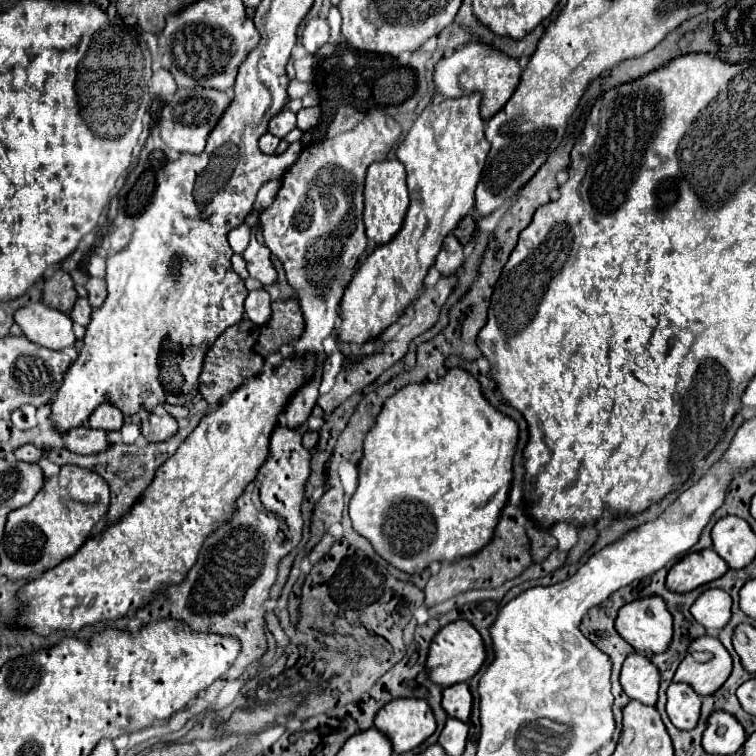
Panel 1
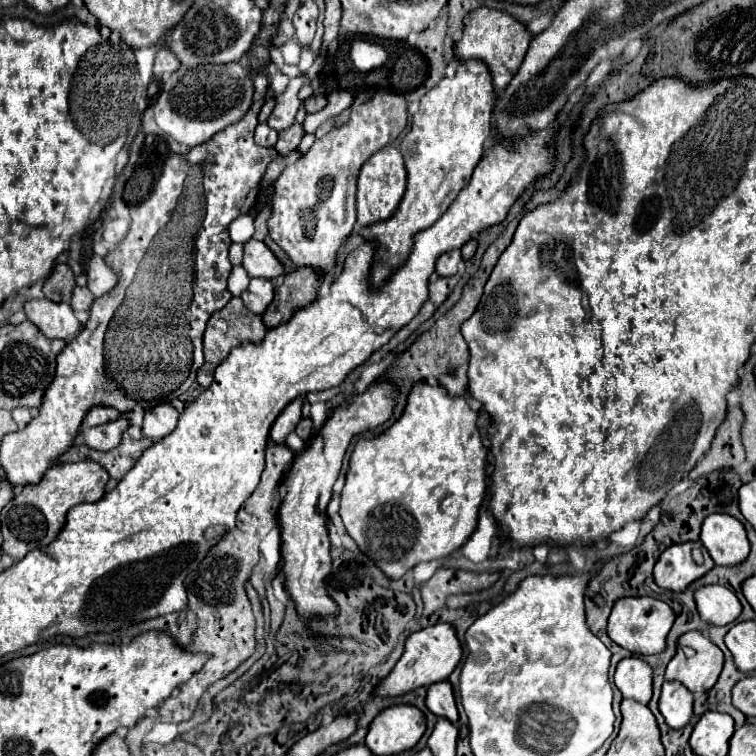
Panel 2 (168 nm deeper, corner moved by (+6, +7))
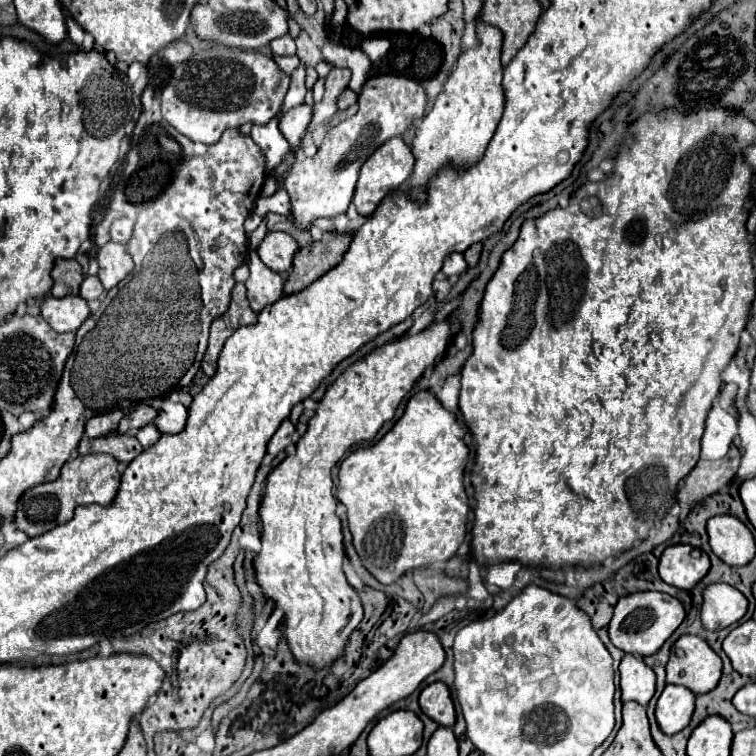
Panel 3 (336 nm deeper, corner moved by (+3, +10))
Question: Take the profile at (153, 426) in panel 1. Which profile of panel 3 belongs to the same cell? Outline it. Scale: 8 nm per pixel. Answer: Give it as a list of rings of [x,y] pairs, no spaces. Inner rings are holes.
[[[166,400],[156,418],[156,426],[162,434],[178,434],[184,430],[186,418],[188,418],[188,410],[180,402]]]

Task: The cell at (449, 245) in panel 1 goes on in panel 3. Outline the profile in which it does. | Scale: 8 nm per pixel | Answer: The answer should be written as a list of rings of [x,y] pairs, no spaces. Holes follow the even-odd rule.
[[[450,254],[446,260],[444,260],[444,266],[442,266],[442,272],[446,278],[458,278],[464,270],[468,268],[466,260],[462,254]]]

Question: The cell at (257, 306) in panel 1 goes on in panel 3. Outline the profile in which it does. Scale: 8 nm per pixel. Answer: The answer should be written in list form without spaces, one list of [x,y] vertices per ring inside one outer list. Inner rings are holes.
[[[250,252],[246,258],[250,266],[250,278],[246,280],[248,288],[248,302],[250,308],[258,314],[266,304],[272,304],[282,296],[284,290],[284,280],[278,272],[270,270],[256,252]]]

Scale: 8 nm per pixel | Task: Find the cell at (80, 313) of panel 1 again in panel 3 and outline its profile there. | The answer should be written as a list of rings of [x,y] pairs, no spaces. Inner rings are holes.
[[[86,276],[84,282],[82,282],[82,286],[80,286],[80,296],[84,300],[92,302],[92,300],[102,298],[102,294],[104,294],[104,288],[102,288],[98,276]]]

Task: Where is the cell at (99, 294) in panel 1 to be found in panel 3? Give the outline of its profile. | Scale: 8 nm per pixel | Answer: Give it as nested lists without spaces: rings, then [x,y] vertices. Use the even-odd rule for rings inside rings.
[[[108,242],[106,246],[102,246],[96,258],[100,264],[98,278],[106,290],[114,288],[134,268],[134,260],[130,258],[128,248],[122,244],[116,244],[116,242]]]

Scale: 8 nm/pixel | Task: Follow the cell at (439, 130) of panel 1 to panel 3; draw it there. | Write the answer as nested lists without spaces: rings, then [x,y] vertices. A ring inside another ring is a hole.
[[[478,22],[476,24],[476,44],[464,50],[452,70],[450,80],[444,86],[444,92],[428,108],[424,120],[420,122],[414,142],[412,154],[416,158],[416,166],[412,176],[408,178],[408,190],[414,200],[424,200],[424,184],[430,180],[432,172],[452,162],[454,166],[470,166],[482,158],[486,146],[502,118],[504,112],[504,88],[502,88],[502,32],[492,24]]]

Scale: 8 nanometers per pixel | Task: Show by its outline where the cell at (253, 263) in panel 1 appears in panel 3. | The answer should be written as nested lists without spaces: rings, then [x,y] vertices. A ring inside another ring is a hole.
[[[268,232],[258,248],[258,256],[268,268],[274,268],[276,272],[286,272],[292,268],[292,258],[296,250],[298,244],[290,234]]]

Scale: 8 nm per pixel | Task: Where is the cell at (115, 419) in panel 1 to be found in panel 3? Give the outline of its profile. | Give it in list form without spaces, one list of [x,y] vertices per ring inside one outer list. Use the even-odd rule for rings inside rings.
[[[114,410],[114,412],[106,412],[106,414],[96,414],[86,422],[86,436],[88,438],[100,438],[106,436],[110,432],[114,432],[118,428],[118,422],[122,420],[122,412]]]

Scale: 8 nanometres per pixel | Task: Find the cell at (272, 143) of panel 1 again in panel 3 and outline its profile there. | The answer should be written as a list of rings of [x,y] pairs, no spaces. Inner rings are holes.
[[[278,118],[270,120],[270,124],[264,124],[264,126],[252,126],[250,138],[262,150],[266,174],[270,174],[282,162],[286,152],[290,150],[290,146],[286,144],[286,138],[278,130]]]

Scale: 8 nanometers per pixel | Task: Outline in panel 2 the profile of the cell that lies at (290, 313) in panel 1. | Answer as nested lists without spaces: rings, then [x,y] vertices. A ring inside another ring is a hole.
[[[295,269],[285,275],[283,283],[275,289],[275,299],[263,313],[263,323],[267,329],[287,323],[297,309],[311,305],[317,299],[317,289],[321,287],[321,277],[311,269]]]

